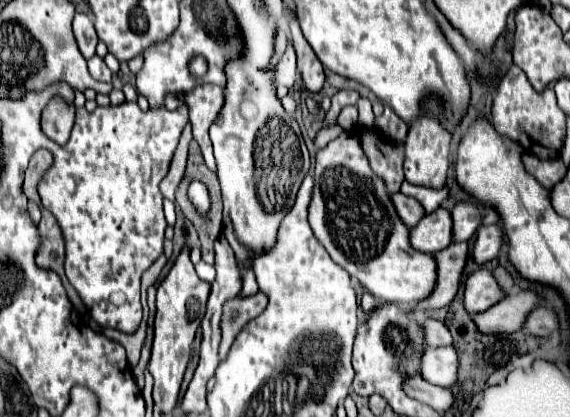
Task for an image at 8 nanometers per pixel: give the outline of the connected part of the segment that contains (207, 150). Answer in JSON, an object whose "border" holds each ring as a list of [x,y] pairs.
{"border":[[[197,85],[193,91],[185,95],[185,103],[189,105],[189,121],[193,125],[193,137],[201,147],[207,167],[215,173],[215,157],[209,141],[209,127],[217,119],[223,107],[223,89],[217,85]]]}

